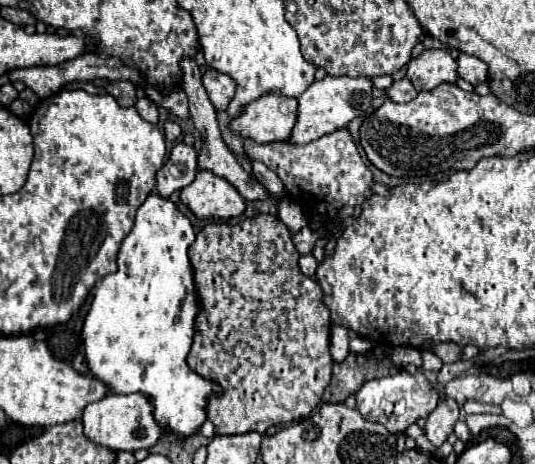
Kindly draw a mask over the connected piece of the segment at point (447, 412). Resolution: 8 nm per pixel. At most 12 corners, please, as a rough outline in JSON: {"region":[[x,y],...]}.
{"region":[[455,399],[441,401],[427,417],[425,435],[441,447],[459,417]]}

